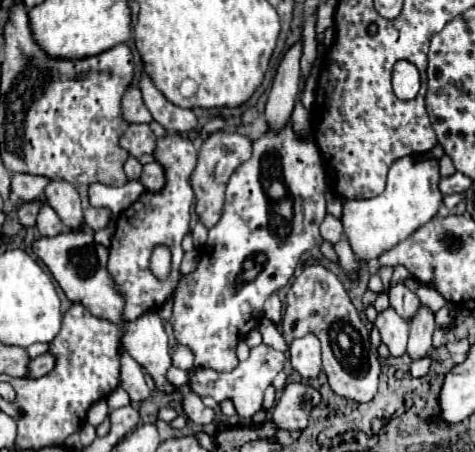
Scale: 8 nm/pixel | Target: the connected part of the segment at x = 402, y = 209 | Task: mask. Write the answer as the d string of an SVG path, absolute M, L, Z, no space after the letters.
M402 157L390 167L382 195L372 199L348 199L342 209L342 225L354 255L366 263L378 259L384 251L396 247L396 243L408 239L408 235L428 223L442 205L438 179L440 173L436 159L414 161L414 157Z

